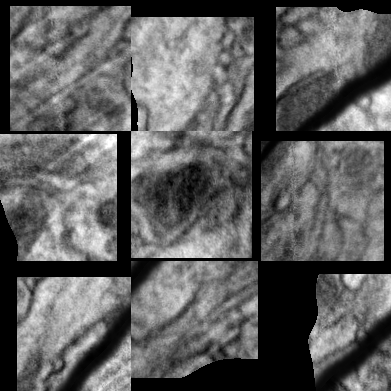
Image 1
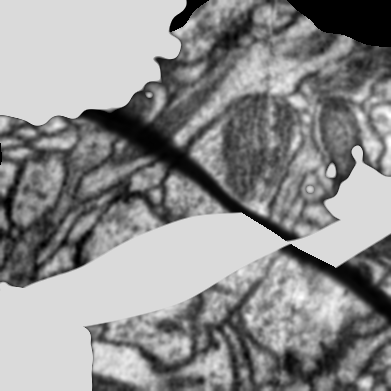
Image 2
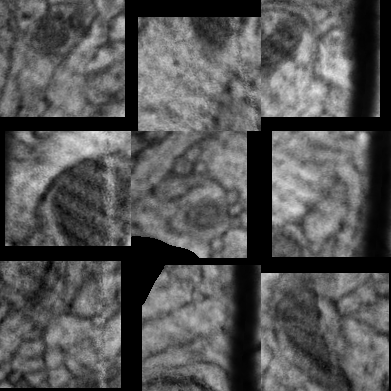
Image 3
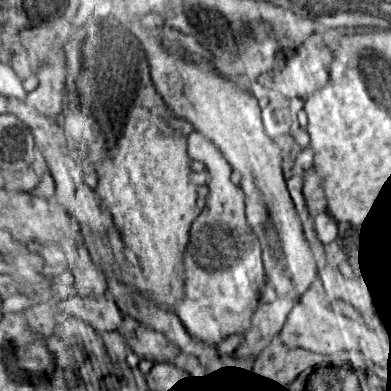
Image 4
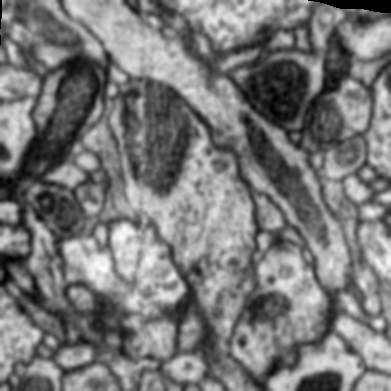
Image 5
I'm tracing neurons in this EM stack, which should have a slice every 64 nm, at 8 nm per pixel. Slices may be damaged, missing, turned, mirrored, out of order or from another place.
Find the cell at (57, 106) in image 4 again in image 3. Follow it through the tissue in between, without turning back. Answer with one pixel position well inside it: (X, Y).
(24, 1)

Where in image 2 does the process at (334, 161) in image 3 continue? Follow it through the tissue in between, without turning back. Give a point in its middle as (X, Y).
(5, 142)

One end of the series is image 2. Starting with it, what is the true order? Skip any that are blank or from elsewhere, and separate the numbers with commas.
2, 5, 3, 1, 4

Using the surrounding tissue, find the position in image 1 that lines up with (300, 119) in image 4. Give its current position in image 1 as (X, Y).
(230, 39)

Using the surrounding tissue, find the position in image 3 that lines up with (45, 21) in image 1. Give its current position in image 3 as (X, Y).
(96, 292)

